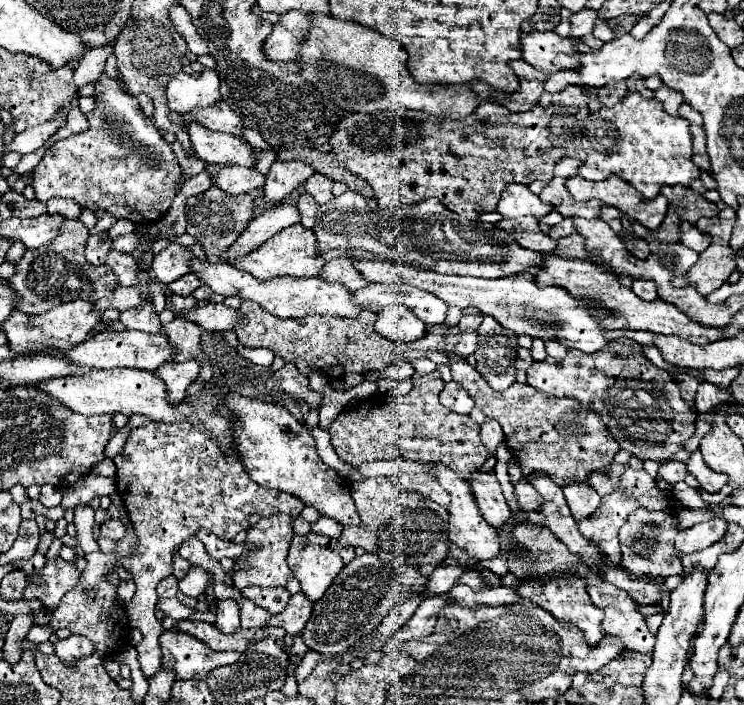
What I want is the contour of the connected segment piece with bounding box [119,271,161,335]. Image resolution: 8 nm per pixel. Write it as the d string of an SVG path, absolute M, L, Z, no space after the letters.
M145 271L139 273L139 285L141 285L141 297L145 299L145 303L141 307L135 307L135 309L129 309L129 311L123 311L119 321L123 323L125 329L137 329L137 331L145 331L145 333L159 333L161 331L161 321L153 309L153 303L151 303L151 291L147 289L147 281L149 281L149 275Z

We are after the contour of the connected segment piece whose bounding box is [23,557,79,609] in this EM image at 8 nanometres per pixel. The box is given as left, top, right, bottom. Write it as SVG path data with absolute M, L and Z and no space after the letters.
M55 557L53 561L47 561L41 569L41 575L45 583L41 587L29 587L23 593L23 599L41 599L43 605L49 609L55 609L61 603L61 597L77 583L79 571L73 563Z

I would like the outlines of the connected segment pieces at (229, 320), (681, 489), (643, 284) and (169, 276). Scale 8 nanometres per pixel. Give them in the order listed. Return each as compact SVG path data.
M207 303L205 307L191 309L189 313L185 313L185 317L205 331L233 331L241 321L241 313L225 307L223 303Z
M683 481L673 487L673 493L675 493L675 497L677 497L685 507L689 507L689 509L707 509L705 501L697 495L697 491L695 491L693 487L689 487L687 483L683 483Z
M635 279L631 289L637 293L637 297L641 297L641 299L645 299L645 301L657 299L657 291L655 291L655 283L653 283L653 281L647 281L647 279Z
M171 243L167 249L163 249L151 263L151 275L155 277L155 281L169 285L175 279L183 277L185 273L189 273L189 257L191 257L191 249L181 247L177 243Z

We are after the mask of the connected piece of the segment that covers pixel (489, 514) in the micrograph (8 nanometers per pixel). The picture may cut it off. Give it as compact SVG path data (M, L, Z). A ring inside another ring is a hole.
M477 471L477 473L469 475L467 481L471 483L479 511L487 519L487 523L491 523L497 529L511 527L513 525L513 513L511 513L505 497L501 493L501 485L495 479L495 475Z

